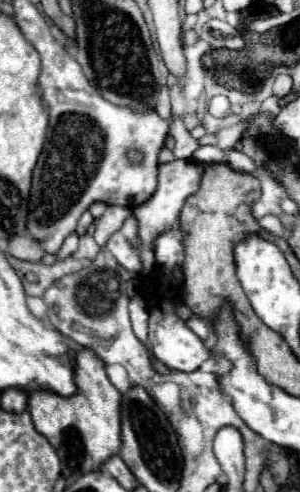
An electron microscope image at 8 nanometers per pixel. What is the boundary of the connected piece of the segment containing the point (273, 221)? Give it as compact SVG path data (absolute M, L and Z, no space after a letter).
M266 215L266 217L262 217L258 223L260 223L266 231L270 231L272 235L276 235L276 237L282 237L282 233L284 233L284 227L282 227L282 221L280 221L278 215Z

